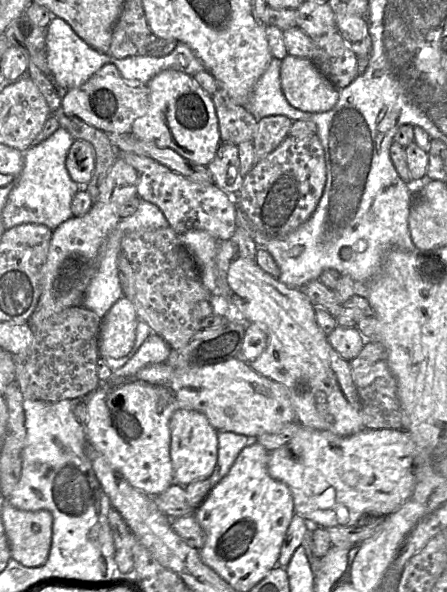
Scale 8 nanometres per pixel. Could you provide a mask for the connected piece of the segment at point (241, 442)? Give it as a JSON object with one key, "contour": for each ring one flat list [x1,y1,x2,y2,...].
{"contour":[[218,431,217,462,212,474,208,477,211,490,229,472,240,452,256,438,228,431]]}

